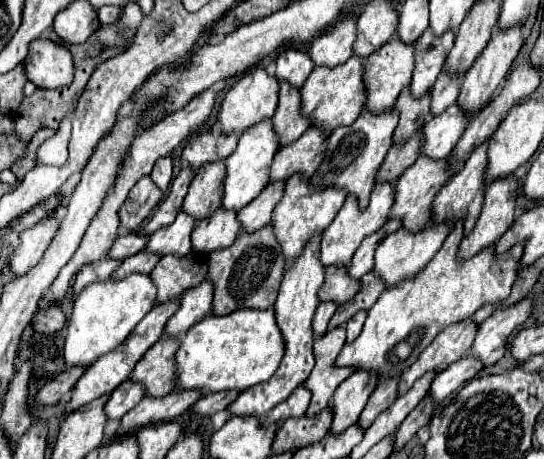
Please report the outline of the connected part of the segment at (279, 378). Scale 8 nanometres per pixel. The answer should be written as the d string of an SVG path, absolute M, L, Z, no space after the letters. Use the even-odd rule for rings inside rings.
M313 235L303 253L293 259L293 263L285 269L281 287L279 287L279 295L275 301L275 315L277 315L277 325L285 337L285 355L281 359L279 369L273 373L273 377L261 385L255 385L253 389L245 389L245 393L241 393L237 397L235 403L229 405L229 411L233 415L253 415L253 417L263 417L267 411L271 411L277 403L285 401L293 389L297 385L301 385L311 369L313 369L313 329L311 329L311 321L313 321L313 313L319 305L319 297L317 291L323 285L323 273L325 267L319 261L319 243L321 243L321 235Z

